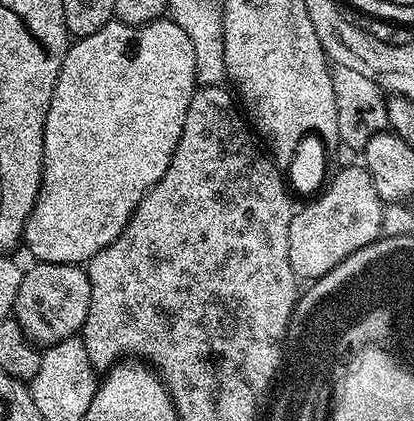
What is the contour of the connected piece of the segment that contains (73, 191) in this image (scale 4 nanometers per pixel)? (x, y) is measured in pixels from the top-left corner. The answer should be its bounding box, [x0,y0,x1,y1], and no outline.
[24,18,196,265]

